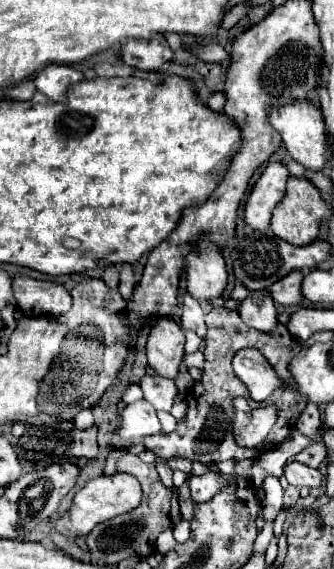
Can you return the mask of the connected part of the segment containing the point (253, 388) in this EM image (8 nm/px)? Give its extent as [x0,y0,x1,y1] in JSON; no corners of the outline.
[233,348,285,402]

